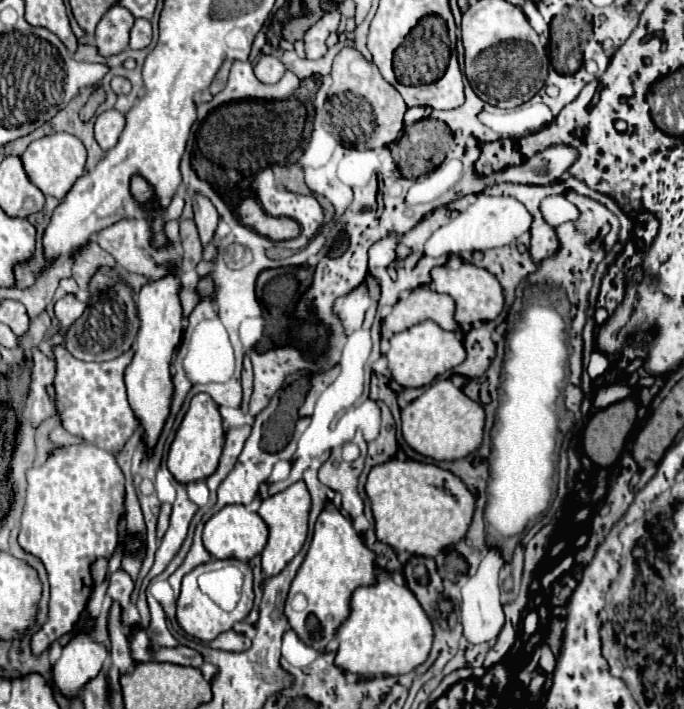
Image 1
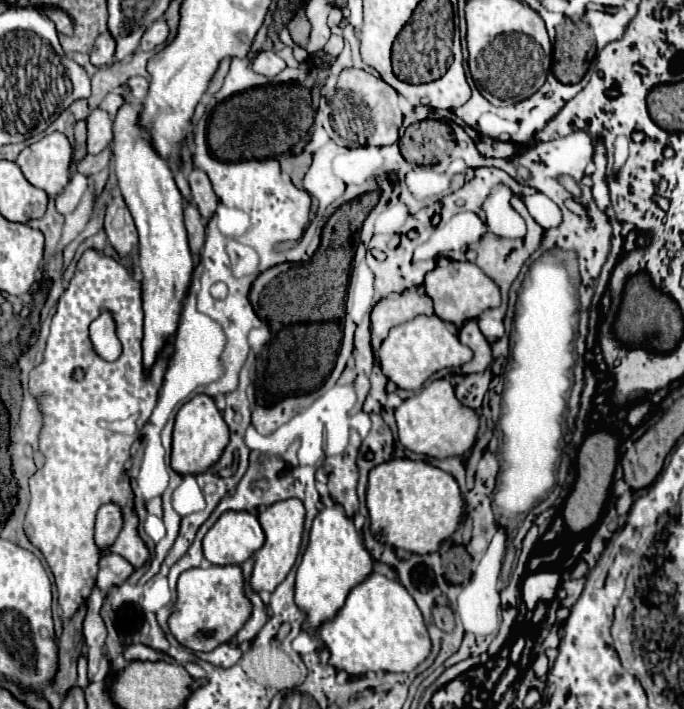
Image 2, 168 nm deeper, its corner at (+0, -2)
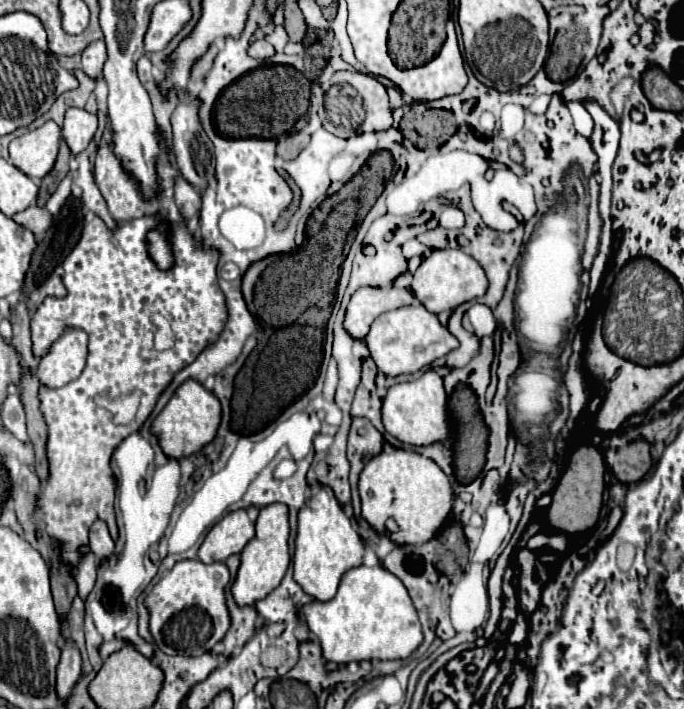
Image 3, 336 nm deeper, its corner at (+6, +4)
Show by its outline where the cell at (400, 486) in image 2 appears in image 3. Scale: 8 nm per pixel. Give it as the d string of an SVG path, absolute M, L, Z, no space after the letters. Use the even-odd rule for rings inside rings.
M394 448L394 452L380 452L360 472L360 498L362 516L378 532L386 532L384 522L394 518L398 524L396 534L388 534L396 544L424 544L442 528L452 512L452 486L440 466L412 450Z

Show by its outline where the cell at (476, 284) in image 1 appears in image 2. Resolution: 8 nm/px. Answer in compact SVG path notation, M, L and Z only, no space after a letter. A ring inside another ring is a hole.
M438 256L436 267L432 272L426 274L424 280L426 294L434 300L434 312L438 318L444 322L452 322L458 328L472 320L478 318L484 310L488 308L498 308L500 306L500 290L498 286L472 262L454 262L447 256Z

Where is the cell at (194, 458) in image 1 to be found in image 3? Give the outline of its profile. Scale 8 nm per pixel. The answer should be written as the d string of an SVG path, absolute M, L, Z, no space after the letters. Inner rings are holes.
M186 380L184 384L180 384L176 388L174 396L168 400L164 410L156 416L156 420L150 426L150 432L158 438L162 452L168 458L178 460L182 456L190 456L190 454L198 452L208 442L212 442L212 438L216 436L218 424L220 424L220 402L218 402L218 398L212 392L208 392L200 382Z

